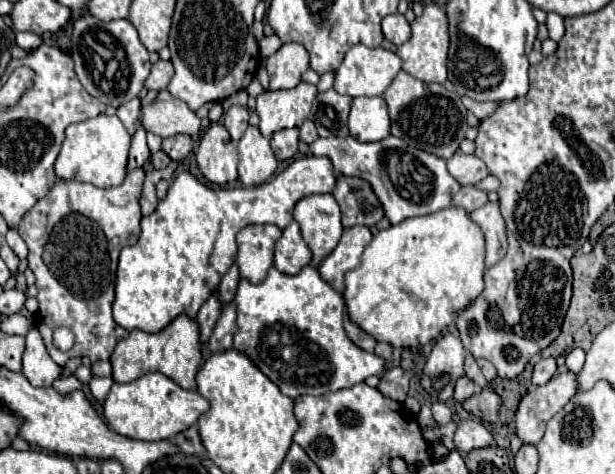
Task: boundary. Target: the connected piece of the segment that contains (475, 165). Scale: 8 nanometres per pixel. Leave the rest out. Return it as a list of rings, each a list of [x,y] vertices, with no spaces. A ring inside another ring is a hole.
[[[454,153],[448,159],[448,171],[460,185],[476,185],[488,175],[488,167],[476,155]]]

